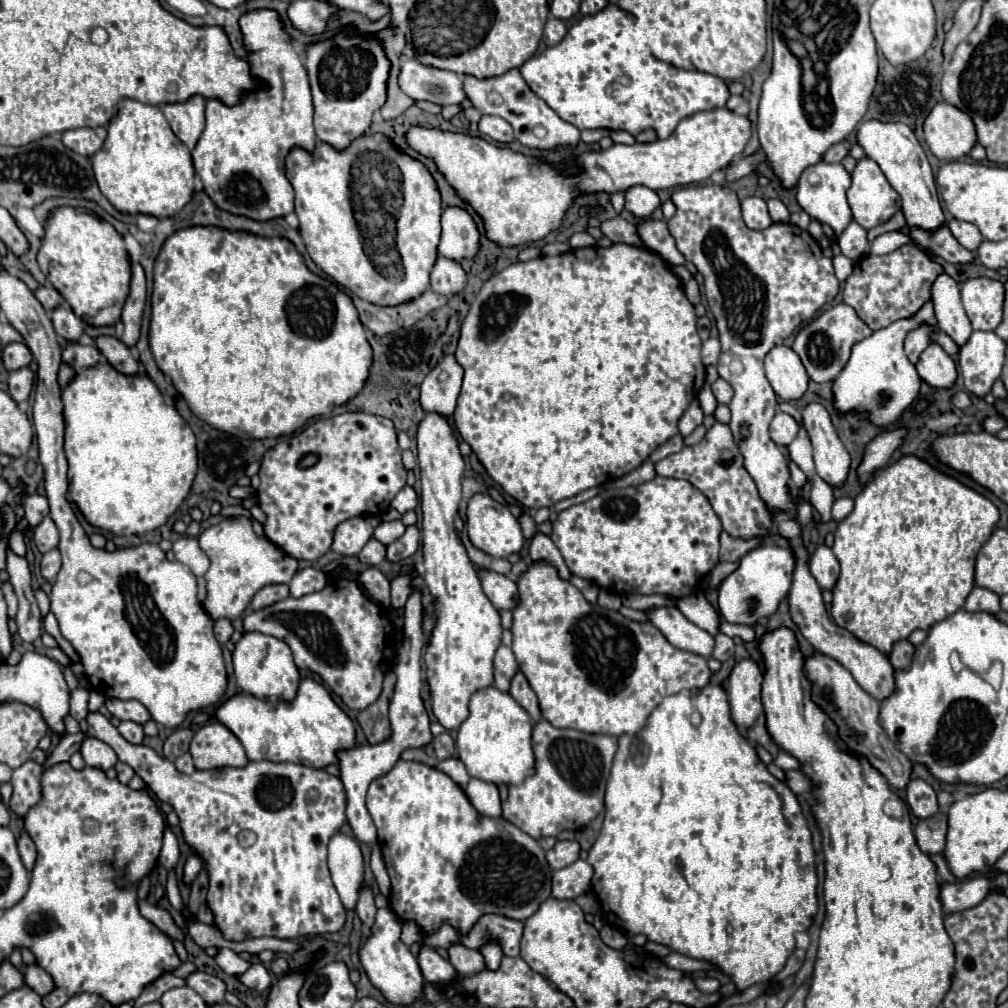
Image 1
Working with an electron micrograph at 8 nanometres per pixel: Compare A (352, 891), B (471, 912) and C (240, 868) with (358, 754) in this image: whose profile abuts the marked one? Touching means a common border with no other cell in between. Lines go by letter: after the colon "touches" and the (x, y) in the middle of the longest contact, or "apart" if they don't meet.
A: touches (353, 837)
B: touches (367, 792)
C: touches (345, 799)

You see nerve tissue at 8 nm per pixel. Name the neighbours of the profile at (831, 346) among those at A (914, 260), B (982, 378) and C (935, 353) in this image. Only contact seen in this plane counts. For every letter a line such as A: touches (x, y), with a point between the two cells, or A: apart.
A: touches (858, 316)
B: apart
C: apart

